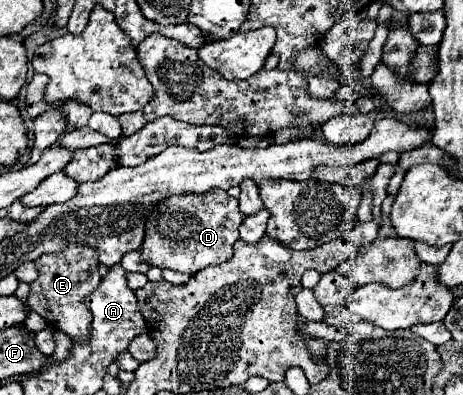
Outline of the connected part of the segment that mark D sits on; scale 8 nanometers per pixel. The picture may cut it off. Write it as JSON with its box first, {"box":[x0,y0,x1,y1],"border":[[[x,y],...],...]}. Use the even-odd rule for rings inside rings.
{"box":[141,190,243,274],"border":[[[211,190],[205,194],[175,194],[157,202],[145,222],[145,240],[141,244],[141,258],[159,268],[195,274],[203,268],[217,266],[233,256],[233,244],[239,240],[239,226],[243,222],[237,200],[225,190]]]}

